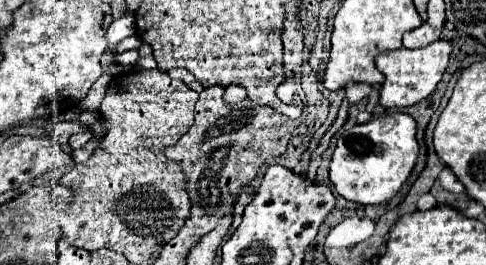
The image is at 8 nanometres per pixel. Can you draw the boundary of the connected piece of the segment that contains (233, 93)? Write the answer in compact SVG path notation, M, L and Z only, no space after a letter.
M231 84L231 86L225 88L225 102L239 102L239 100L243 100L245 96L247 96L247 92L245 92L241 86Z

